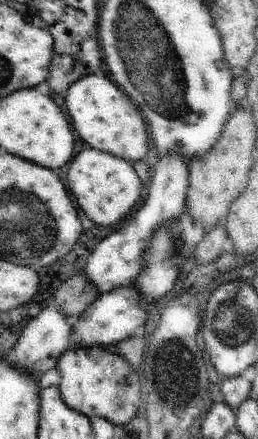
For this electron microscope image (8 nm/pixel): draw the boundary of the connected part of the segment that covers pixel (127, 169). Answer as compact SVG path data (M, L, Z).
M87 147L70 160L67 182L79 208L88 218L101 226L113 226L127 216L139 202L144 183L133 169L133 164L95 148Z

